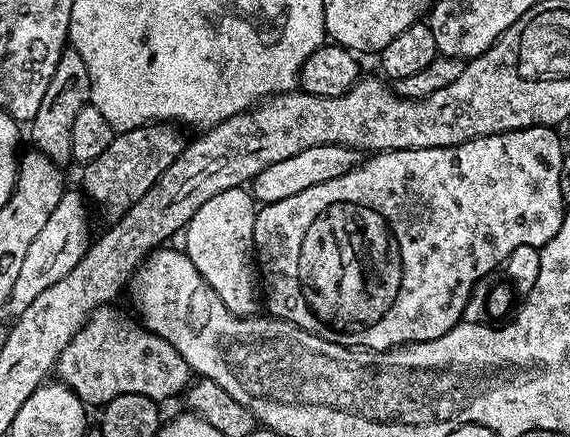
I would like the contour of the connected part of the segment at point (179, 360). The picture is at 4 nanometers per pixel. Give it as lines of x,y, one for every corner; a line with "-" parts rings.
115,305
101,306
88,317
81,329
77,329
65,349
61,349
59,360
55,362
54,374
58,382
70,389
88,408
102,408
103,404
113,401
113,397
121,397
121,393
141,393
141,397
164,401
174,395
182,396
192,382
193,372
185,357
181,357
181,353
169,345
169,341
157,337
142,322
132,319
122,315

